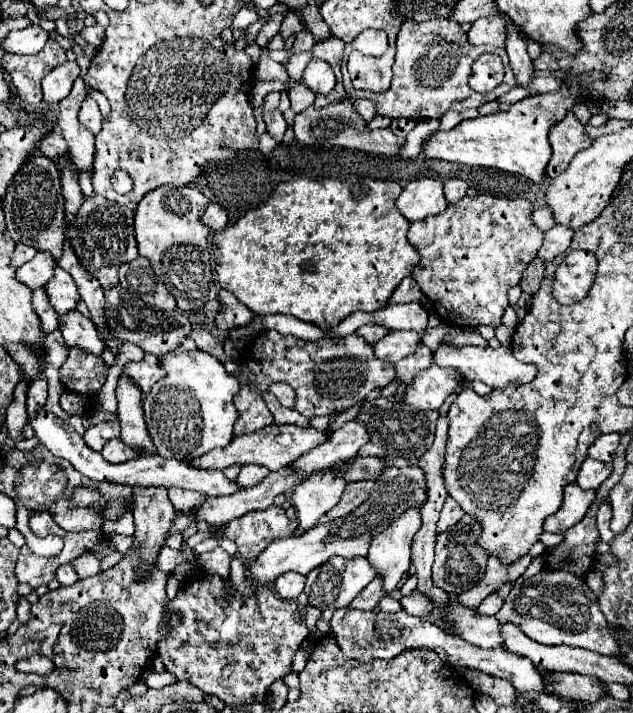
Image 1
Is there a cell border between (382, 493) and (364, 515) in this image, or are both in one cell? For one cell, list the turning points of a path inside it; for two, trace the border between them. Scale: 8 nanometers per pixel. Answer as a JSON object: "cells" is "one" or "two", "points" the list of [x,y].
{"cells":"one","points":[[378,507]]}

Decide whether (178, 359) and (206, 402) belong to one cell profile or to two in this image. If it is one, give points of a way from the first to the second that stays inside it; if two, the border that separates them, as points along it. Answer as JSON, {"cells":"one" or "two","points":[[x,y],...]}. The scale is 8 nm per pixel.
{"cells":"one","points":[[195,381]]}

